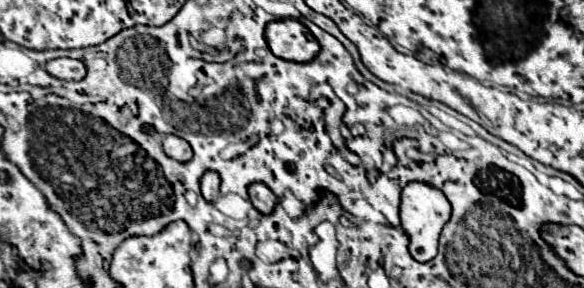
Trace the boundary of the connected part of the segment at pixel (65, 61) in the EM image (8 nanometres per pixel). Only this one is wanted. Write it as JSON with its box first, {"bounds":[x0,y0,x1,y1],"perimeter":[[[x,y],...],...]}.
{"bounds":[45,58,87,80],"perimeter":[[[55,58],[49,60],[45,70],[61,80],[81,80],[87,72],[85,72],[85,64],[73,58]]]}

